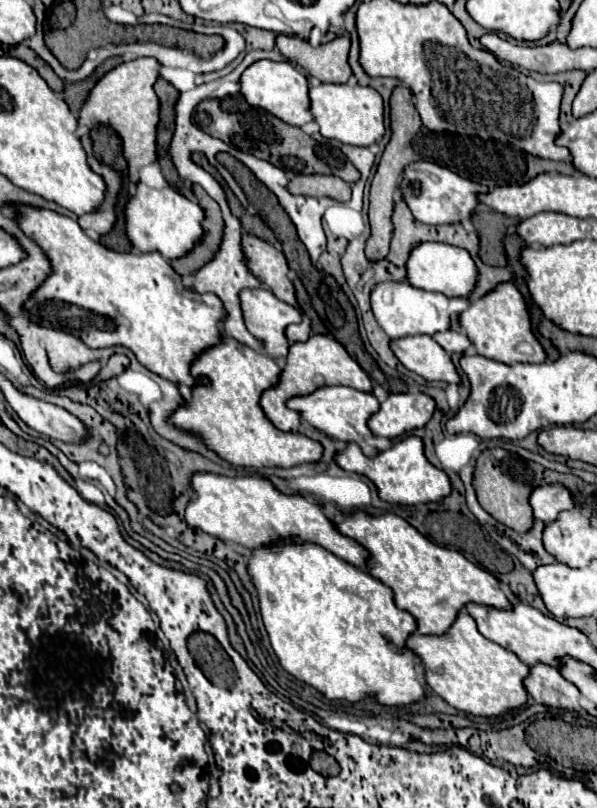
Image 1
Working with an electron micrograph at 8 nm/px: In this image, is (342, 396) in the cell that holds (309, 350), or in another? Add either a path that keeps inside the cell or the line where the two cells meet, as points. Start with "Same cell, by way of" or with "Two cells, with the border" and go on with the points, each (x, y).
Two cells, with the border (294, 397), (310, 395), (310, 393), (322, 387), (329, 386), (346, 386), (363, 391), (364, 393), (375, 393)

